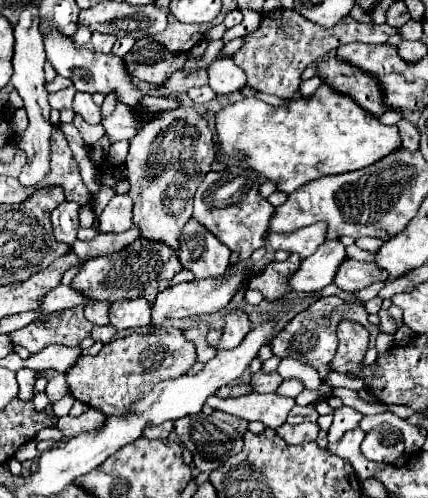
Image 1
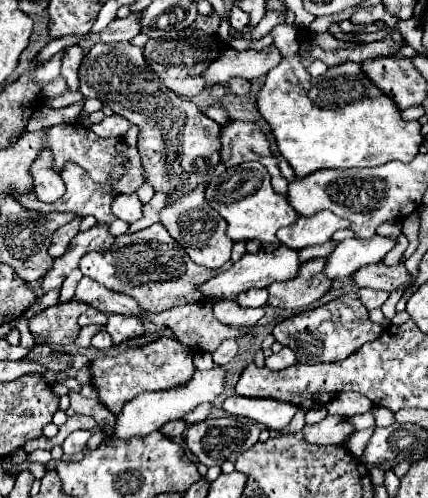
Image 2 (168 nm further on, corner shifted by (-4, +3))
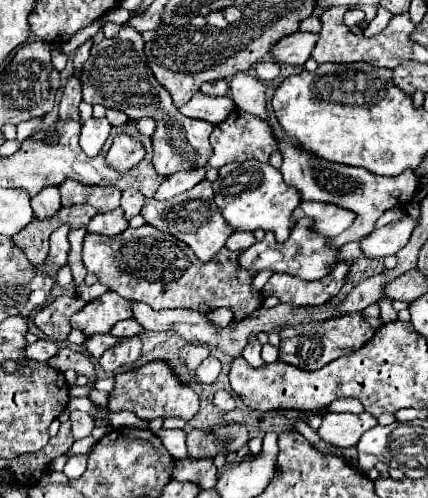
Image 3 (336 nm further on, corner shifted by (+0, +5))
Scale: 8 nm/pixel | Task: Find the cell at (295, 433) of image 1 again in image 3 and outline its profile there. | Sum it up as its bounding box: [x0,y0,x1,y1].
[317,411,377,447]

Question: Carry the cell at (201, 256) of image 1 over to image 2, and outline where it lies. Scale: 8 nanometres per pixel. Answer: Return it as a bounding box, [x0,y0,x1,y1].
[159,183,233,269]

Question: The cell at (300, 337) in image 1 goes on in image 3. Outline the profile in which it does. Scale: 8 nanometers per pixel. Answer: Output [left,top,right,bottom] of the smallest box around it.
[279,311,375,371]

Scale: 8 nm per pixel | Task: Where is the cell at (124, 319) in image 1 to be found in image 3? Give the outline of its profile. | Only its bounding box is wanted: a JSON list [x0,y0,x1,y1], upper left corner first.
[99,335,141,371]

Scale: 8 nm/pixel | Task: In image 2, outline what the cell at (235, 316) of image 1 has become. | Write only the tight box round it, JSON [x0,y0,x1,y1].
[213,339,237,365]

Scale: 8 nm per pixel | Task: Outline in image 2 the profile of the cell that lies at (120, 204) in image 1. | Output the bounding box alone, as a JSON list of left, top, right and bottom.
[113,193,141,223]

